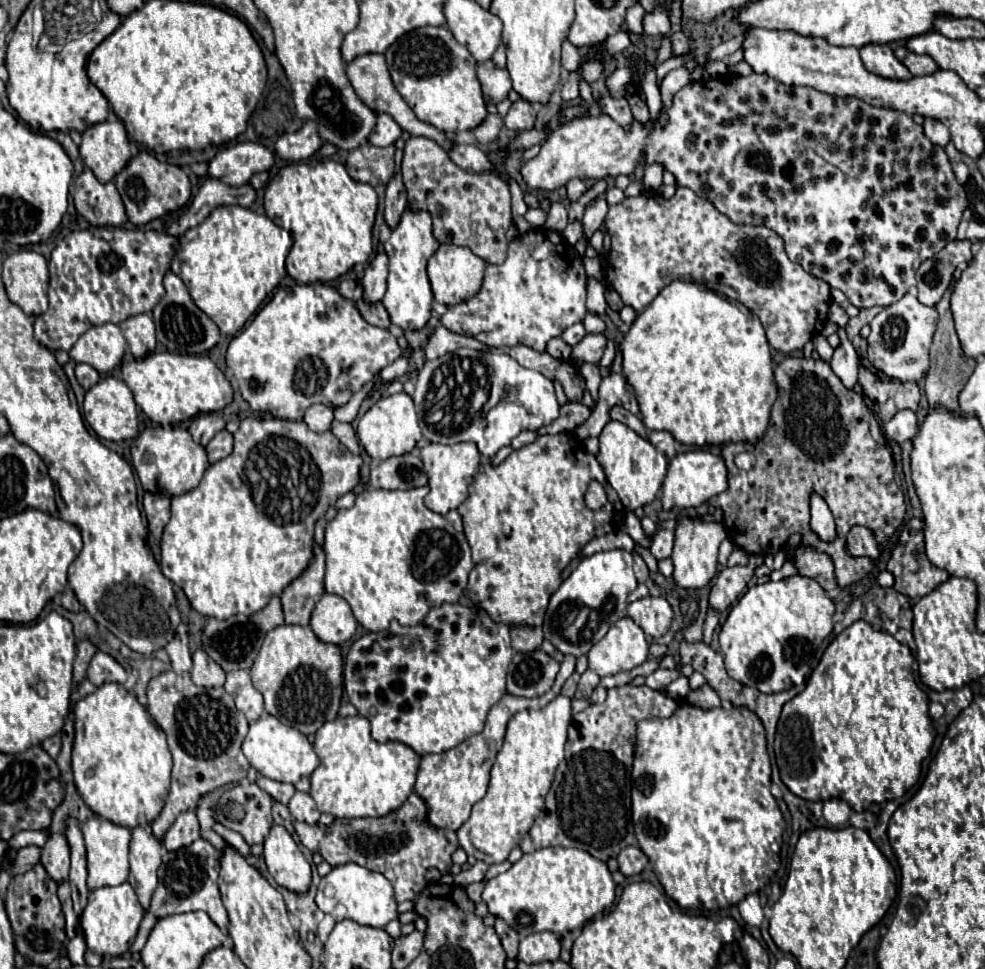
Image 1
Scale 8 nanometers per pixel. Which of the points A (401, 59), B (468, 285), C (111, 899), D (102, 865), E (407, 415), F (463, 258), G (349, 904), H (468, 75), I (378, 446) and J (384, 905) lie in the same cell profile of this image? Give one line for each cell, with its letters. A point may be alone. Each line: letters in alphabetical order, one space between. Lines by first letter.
A H
B F
C
D
E I
G J

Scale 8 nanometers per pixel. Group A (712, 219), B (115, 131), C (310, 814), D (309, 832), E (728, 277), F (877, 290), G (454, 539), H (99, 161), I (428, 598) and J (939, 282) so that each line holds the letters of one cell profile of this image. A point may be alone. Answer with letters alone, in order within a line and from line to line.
A E
B H
C
D
F
G I
J

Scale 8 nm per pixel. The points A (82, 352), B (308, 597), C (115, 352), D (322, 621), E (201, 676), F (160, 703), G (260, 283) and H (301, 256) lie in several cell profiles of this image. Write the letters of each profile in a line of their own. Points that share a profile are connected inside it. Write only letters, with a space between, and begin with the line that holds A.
A C
B
D
E
F
G
H

